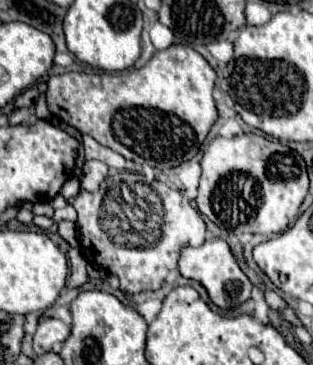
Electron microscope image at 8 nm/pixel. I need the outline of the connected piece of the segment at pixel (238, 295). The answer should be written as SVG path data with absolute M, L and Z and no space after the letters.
M212 239L212 241L202 243L200 247L184 247L178 267L184 277L200 281L206 287L210 299L222 309L236 307L236 305L244 303L246 299L250 299L252 283L244 275L244 271L238 267L238 263L230 251L230 245L224 239Z

